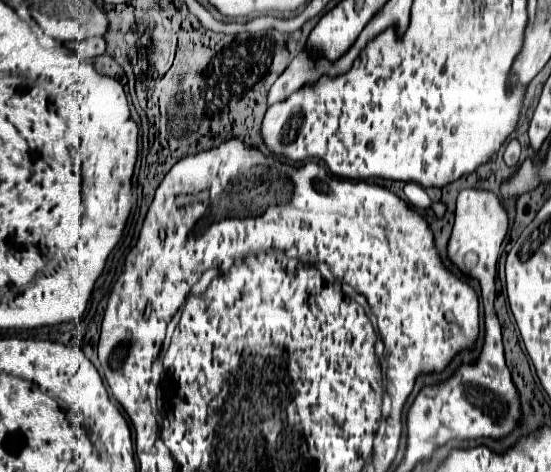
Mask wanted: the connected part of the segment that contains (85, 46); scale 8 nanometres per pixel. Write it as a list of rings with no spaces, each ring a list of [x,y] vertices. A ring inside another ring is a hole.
[[[86,38],[82,42],[64,42],[64,44],[72,52],[76,52],[78,58],[82,58],[82,60],[90,60],[90,58],[94,58],[98,54],[104,54],[104,48],[106,48],[102,38]]]

